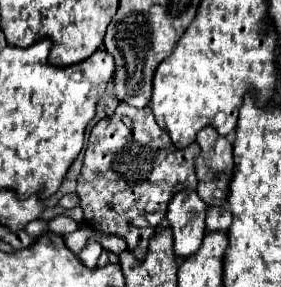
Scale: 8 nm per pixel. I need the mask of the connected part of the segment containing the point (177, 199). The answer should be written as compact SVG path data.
M196 190L178 192L168 204L166 218L174 236L174 254L178 258L192 256L206 234L206 206Z

